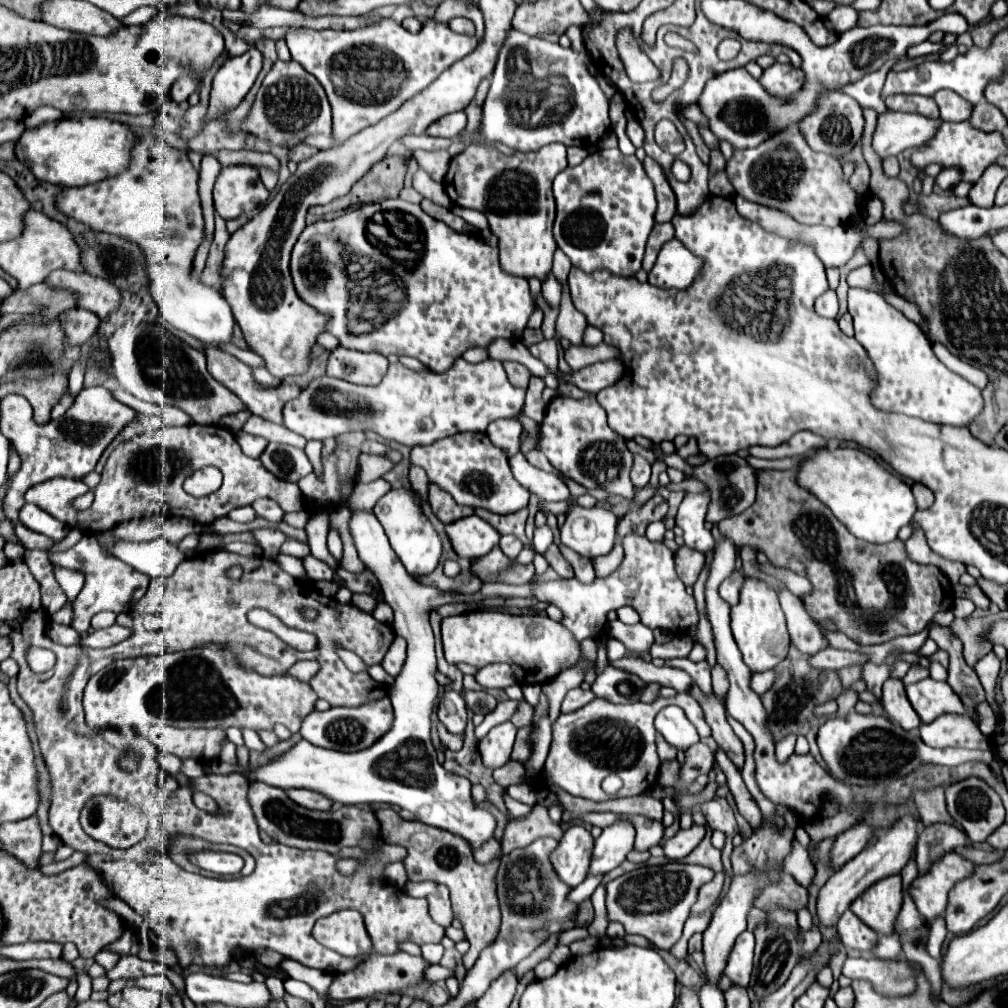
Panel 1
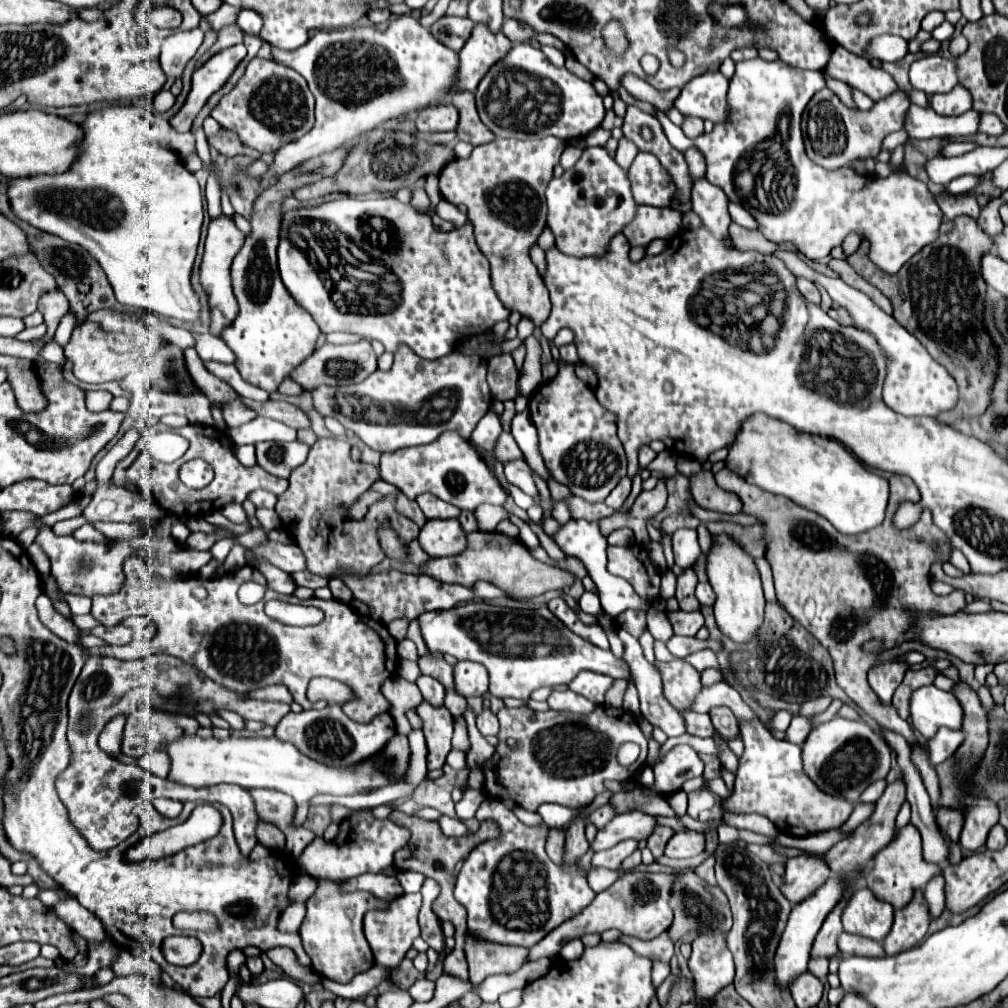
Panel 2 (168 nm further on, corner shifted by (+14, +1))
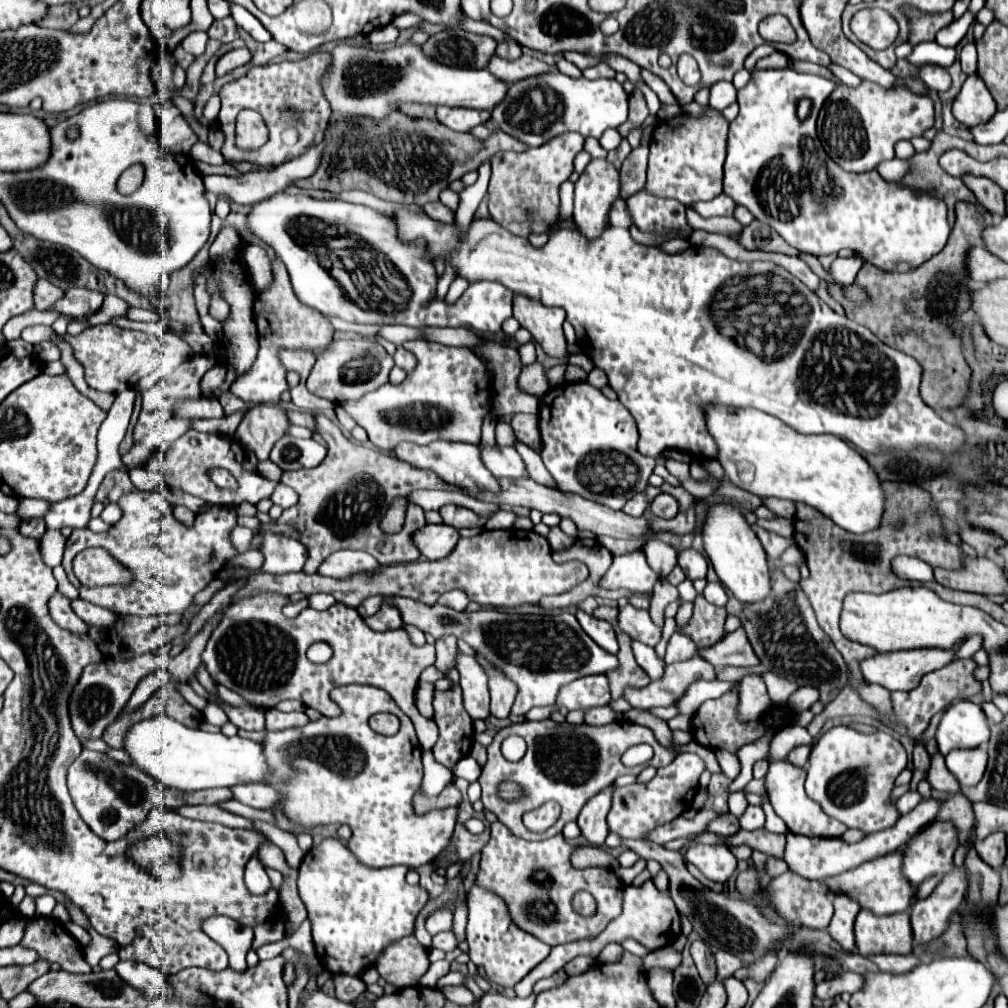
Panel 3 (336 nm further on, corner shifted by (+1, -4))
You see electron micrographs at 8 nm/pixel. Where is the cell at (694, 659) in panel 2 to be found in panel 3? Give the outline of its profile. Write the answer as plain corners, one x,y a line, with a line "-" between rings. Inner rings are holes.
773,672
763,674
763,680
767,684
767,690
769,690
769,696
771,696
773,702
781,702
781,700
787,702
789,696
799,688
799,684
787,680
787,678
781,678
781,676
773,674

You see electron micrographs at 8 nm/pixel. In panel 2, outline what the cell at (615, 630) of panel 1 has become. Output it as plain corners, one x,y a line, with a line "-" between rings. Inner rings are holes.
618,629
618,637
624,643
624,661
632,669
634,683
640,695
642,717
648,719
654,727
660,727
668,737
682,735
686,731
684,719
662,695
662,679
658,671
654,671
654,665
644,659
640,643
622,629

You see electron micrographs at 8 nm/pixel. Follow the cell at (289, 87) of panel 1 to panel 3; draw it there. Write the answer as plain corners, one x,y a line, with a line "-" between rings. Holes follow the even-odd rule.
313,52
307,58
297,60
297,62
251,66
245,76
241,76
235,82
225,84
219,90
221,112
217,116
217,124
221,132
225,134
225,142
221,148
223,158
227,162
249,162
253,166
271,168
271,166
279,166
287,160
301,156
303,152
307,152
309,146
321,144
323,134
329,124
327,120
331,118
331,106
327,104
327,98
323,96
323,88
319,88
319,76
323,76
329,60
331,56
327,52
-
243,108
251,108
267,120
269,142
255,152
245,152
245,150
235,148
235,116
-
287,132
293,132
293,138
287,138
285,136

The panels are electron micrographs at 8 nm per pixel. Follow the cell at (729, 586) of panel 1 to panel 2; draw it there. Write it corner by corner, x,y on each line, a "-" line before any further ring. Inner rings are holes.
698,583
696,587
696,599
700,601
700,605
708,605
712,607
714,605
714,591
712,591
712,585
710,583

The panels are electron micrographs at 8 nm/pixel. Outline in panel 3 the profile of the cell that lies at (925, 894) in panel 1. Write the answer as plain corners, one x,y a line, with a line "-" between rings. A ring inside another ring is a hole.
895,850
883,858
865,862
839,876
833,876
833,878
825,880
825,884
831,894
845,894
851,900
855,900
863,910
867,908
875,916
905,912
911,906
911,900
915,896
915,888
911,888
911,884
901,874
901,852
899,850

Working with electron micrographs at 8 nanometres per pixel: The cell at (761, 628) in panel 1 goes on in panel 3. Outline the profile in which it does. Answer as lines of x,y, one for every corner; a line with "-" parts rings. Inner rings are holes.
719,502
707,508
707,516
701,528
703,548
709,556
721,584
729,588
739,602
757,602
769,594
769,566
765,550
733,502

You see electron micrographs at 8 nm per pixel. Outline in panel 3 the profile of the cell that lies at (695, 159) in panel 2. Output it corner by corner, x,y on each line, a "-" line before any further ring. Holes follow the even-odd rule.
705,106
699,116
681,114
671,120
659,120
649,146
649,170
645,190
653,196
675,198
685,206
697,200
713,200
723,192
723,162
729,122
721,112

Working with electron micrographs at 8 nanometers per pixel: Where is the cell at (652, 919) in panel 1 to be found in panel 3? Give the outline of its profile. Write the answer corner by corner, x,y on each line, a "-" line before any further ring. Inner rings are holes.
647,880
641,888
633,888
633,886
627,886
625,888
625,898
623,898
623,914
617,916
615,920
609,922
609,926
593,940
579,940
579,942
571,942
571,944
563,944
563,946
555,946
551,950
551,954
547,956
547,960
543,960
543,964
539,964
539,968
531,970
517,986
515,986
515,994
517,996
529,996
533,992
533,986
537,980
541,978
547,978
547,976
553,976
555,972
559,972
567,962
571,962
575,956
581,956
581,954
587,954
587,956
593,956
597,958
599,952
611,944
611,942
617,942
621,944
623,940
627,938
633,938
637,942
641,942
643,946
651,948
651,950
657,950
657,948
663,948
663,946
671,946
677,936
681,934
681,924
679,924
679,912
671,900
669,894
661,894
655,884
651,880

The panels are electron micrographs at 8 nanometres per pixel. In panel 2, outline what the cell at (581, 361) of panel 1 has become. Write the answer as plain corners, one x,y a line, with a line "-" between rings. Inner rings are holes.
574,343
560,347
558,375
534,391
528,411
538,429
540,453
546,459
546,467
550,469
552,477
570,487
574,495
594,503
604,501
618,485
620,477
626,475
626,455
620,439
616,437
616,417
606,411
596,401
594,391
574,375
574,365
578,361
580,359

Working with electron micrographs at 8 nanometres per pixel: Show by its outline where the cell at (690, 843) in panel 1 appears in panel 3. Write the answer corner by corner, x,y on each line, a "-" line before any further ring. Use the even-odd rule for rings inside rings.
693,846
689,848
687,856
689,862
693,862
701,874
713,882
727,882
735,868
737,868
737,860
735,856
729,852
727,846

